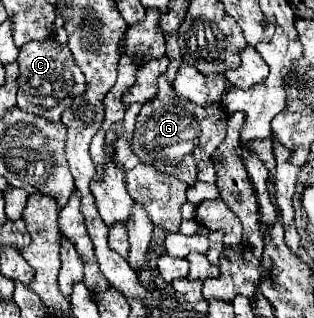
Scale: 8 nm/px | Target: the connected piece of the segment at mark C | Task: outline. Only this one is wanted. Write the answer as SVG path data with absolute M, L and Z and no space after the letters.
M54 39L26 43L20 49L18 65L20 65L18 107L22 107L28 113L40 115L48 121L60 121L62 113L72 105L74 97L82 95L86 87L86 79L72 61L70 49L66 45L58 45Z

